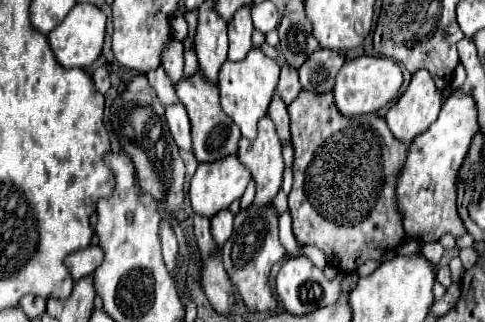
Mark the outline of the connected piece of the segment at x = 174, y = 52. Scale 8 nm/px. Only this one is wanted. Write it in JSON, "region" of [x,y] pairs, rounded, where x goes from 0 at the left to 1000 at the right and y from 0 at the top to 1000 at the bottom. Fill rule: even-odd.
{"region":[[[353,115],[353,127],[344,134],[344,152],[336,152],[336,208],[348,227],[353,252],[365,258],[377,233],[377,134],[365,127],[361,115]]]}

